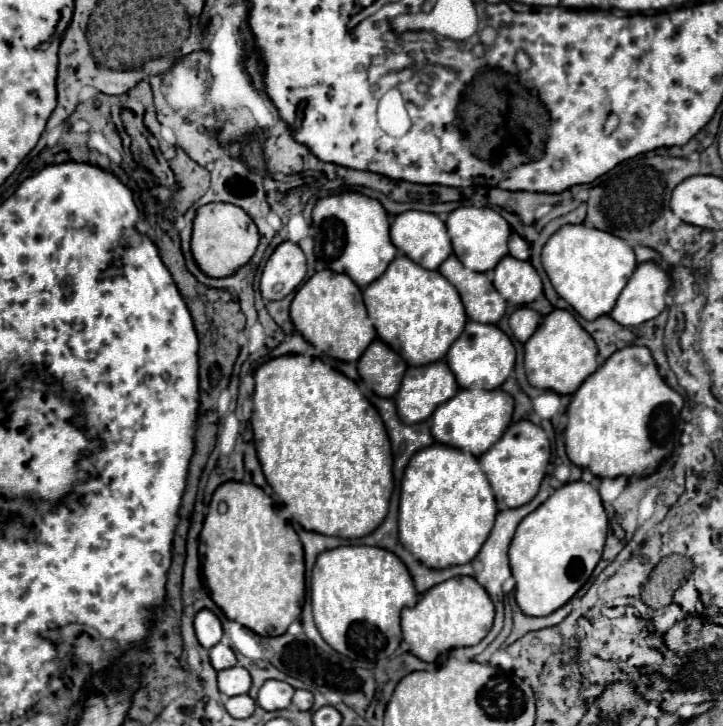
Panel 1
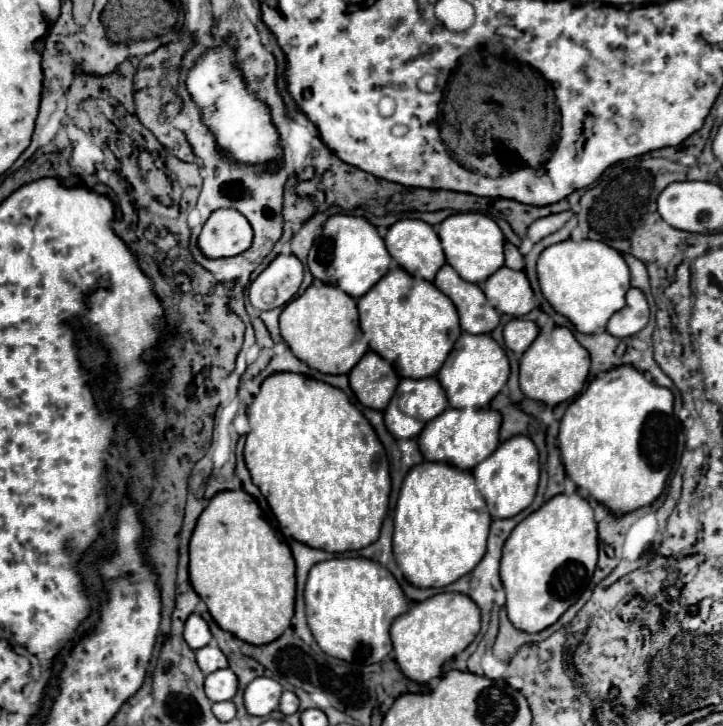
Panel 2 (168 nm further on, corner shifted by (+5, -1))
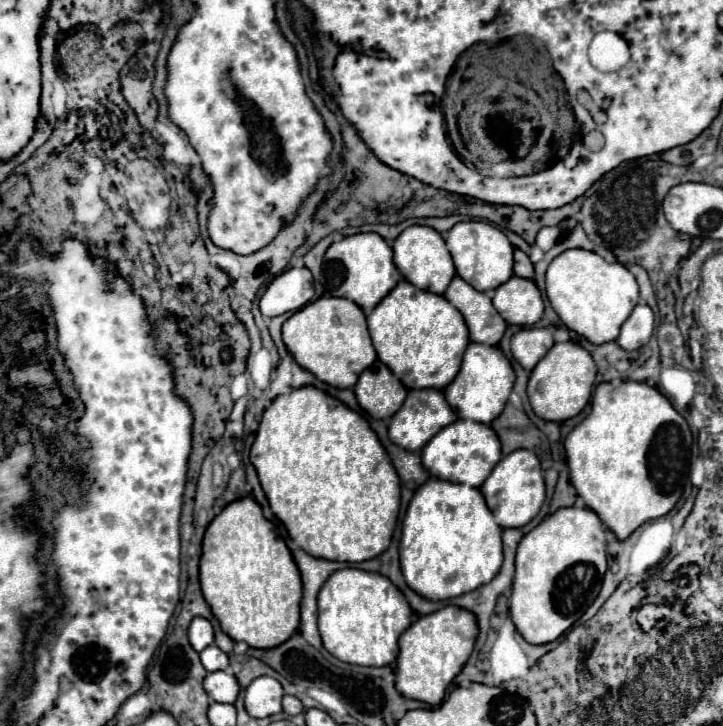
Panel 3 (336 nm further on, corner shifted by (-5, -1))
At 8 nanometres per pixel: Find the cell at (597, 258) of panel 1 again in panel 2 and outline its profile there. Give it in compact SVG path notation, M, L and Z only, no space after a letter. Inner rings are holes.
M571 239L547 247L537 261L539 287L549 305L565 315L579 333L603 331L613 313L625 307L625 293L629 291L629 267L621 253L597 241L575 243Z

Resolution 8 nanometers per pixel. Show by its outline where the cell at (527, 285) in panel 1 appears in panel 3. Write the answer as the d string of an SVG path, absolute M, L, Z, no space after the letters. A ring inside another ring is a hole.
M517 275L495 289L493 305L511 325L533 325L543 315L543 299L537 285Z

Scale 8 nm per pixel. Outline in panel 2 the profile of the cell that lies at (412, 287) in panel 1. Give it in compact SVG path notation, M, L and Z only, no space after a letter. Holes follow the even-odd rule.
M401 267L391 269L375 287L359 297L357 309L361 331L367 337L369 347L385 361L393 363L393 369L401 379L435 377L461 335L453 303L449 303L433 283L413 279L407 271L401 271Z

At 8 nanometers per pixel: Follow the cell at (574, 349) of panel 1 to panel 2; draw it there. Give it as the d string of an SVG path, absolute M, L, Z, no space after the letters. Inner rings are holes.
M555 327L551 339L539 333L533 345L523 353L519 363L519 384L523 395L549 407L555 407L563 401L577 397L585 387L587 375L589 375L589 353L585 351L585 347L577 343L577 339L567 327Z

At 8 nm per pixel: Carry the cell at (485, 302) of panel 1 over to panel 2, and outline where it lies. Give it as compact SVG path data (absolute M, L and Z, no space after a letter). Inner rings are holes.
M443 265L433 283L457 307L461 329L465 333L487 335L499 325L499 313L489 305L481 287L463 281L451 265Z

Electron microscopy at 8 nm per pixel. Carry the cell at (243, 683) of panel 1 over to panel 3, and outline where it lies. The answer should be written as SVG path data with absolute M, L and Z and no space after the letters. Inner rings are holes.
M231 671L209 673L203 681L203 687L205 687L207 695L219 703L235 703L237 695L239 695L239 683L237 683L235 675L231 675Z

